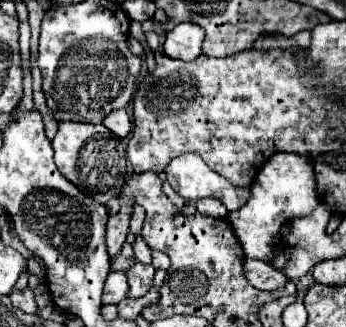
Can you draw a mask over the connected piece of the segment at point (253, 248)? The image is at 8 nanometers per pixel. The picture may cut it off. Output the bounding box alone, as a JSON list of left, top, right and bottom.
[228,152,320,260]

